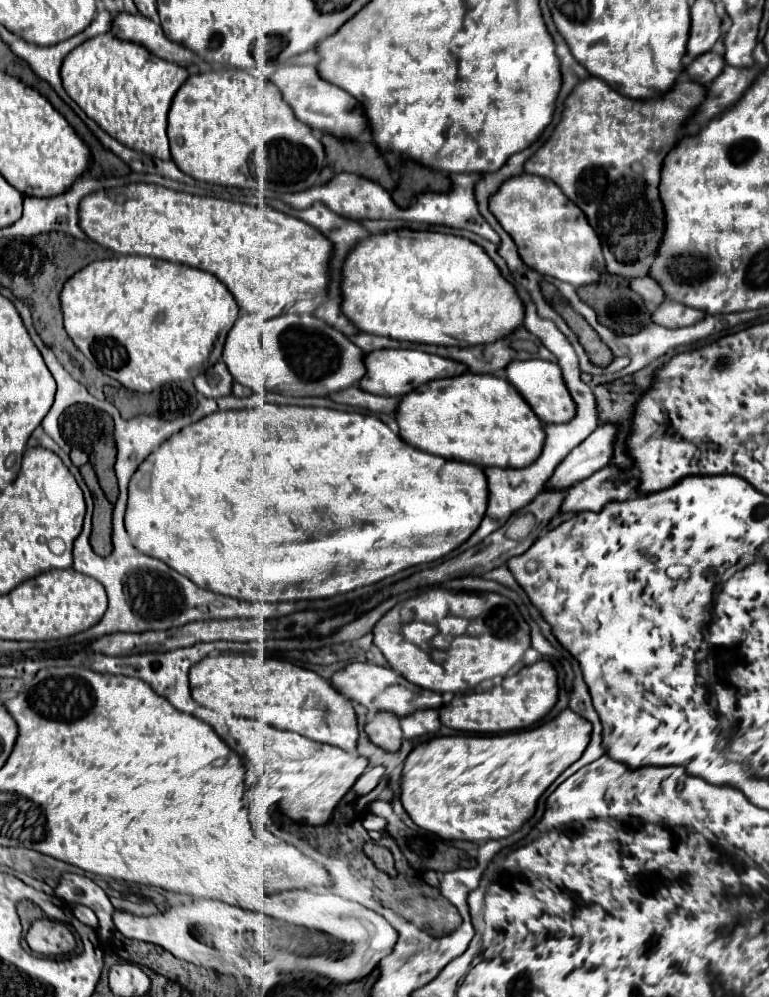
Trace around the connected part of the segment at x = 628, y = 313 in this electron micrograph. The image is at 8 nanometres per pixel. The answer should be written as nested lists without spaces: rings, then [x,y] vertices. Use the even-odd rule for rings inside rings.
[[[603,274],[603,278],[599,278],[599,284],[587,286],[587,288],[577,288],[577,294],[585,300],[587,306],[593,306],[597,310],[599,322],[603,326],[607,326],[609,330],[613,330],[615,334],[625,334],[625,336],[637,334],[645,326],[645,316],[647,316],[647,322],[651,320],[651,312],[645,310],[643,300],[639,298],[637,292],[631,290],[631,286],[625,278],[619,278],[613,274]]]

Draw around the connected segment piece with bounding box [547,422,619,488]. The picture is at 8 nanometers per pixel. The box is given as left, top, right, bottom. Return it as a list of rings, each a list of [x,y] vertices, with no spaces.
[[[603,422],[587,440],[583,440],[575,450],[571,450],[571,454],[559,464],[547,486],[571,488],[579,480],[585,480],[597,470],[605,468],[611,462],[617,434],[619,434],[617,424]]]

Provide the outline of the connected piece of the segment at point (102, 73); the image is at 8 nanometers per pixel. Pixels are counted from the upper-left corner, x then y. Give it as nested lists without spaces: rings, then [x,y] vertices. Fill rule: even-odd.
[[[105,32],[83,42],[65,58],[61,78],[67,94],[85,110],[85,114],[121,144],[161,160],[171,160],[167,114],[175,92],[189,78],[185,68],[161,60],[141,44]]]

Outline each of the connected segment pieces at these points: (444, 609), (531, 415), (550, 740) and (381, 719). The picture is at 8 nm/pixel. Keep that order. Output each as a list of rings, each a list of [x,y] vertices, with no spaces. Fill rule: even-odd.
[[[433,588],[415,598],[395,604],[375,624],[373,634],[373,644],[383,652],[395,672],[403,674],[403,678],[407,678],[409,682],[415,682],[415,686],[439,694],[467,692],[473,690],[481,680],[505,676],[509,668],[513,668],[521,660],[523,652],[531,646],[529,626],[509,598],[493,592],[469,594],[443,588]]]
[[[461,374],[459,378],[443,378],[439,382],[429,382],[427,386],[419,386],[419,390],[413,390],[411,394],[403,396],[399,402],[399,410],[397,410],[397,424],[401,430],[401,438],[405,442],[411,442],[411,446],[429,452],[429,454],[439,454],[443,458],[455,458],[455,460],[463,460],[463,462],[477,462],[477,466],[503,466],[503,468],[523,468],[523,466],[531,466],[531,462],[535,462],[535,458],[539,458],[541,450],[543,450],[543,442],[545,442],[545,430],[541,420],[537,418],[537,414],[531,410],[531,406],[523,400],[523,396],[505,380],[493,374]]]
[[[565,708],[553,720],[531,730],[497,736],[439,736],[417,744],[405,760],[401,776],[401,804],[409,818],[423,830],[447,840],[499,840],[517,832],[537,808],[539,796],[551,782],[577,762],[591,738],[591,722]]]
[[[375,712],[373,718],[365,726],[365,732],[375,746],[387,752],[397,752],[401,748],[403,730],[399,726],[399,718],[395,718],[393,714]]]

